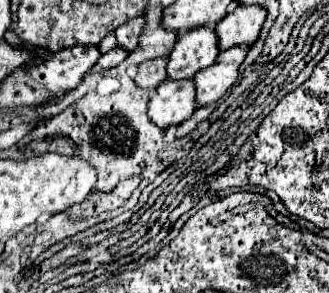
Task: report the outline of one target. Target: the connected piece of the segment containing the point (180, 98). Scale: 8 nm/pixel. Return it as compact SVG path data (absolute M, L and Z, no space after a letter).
M165 79L149 97L147 117L159 129L167 129L171 125L181 125L195 111L193 103L193 81L185 79L181 83L173 83Z

